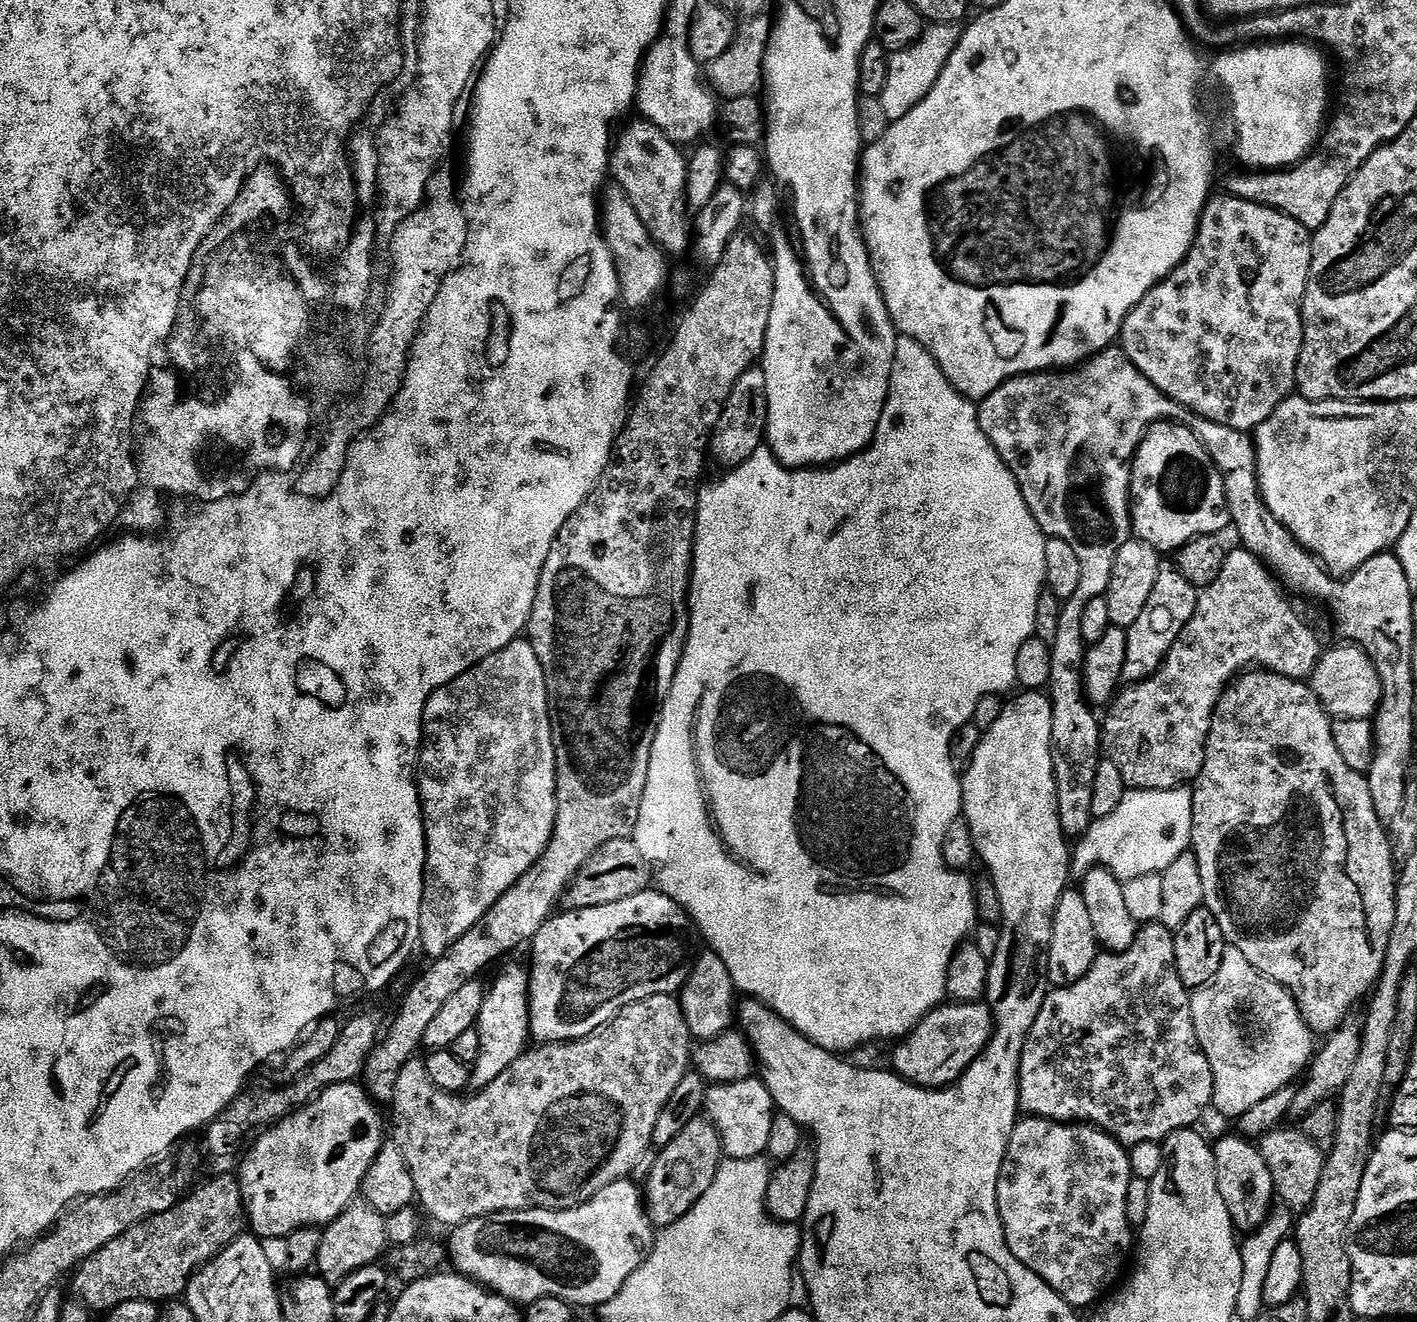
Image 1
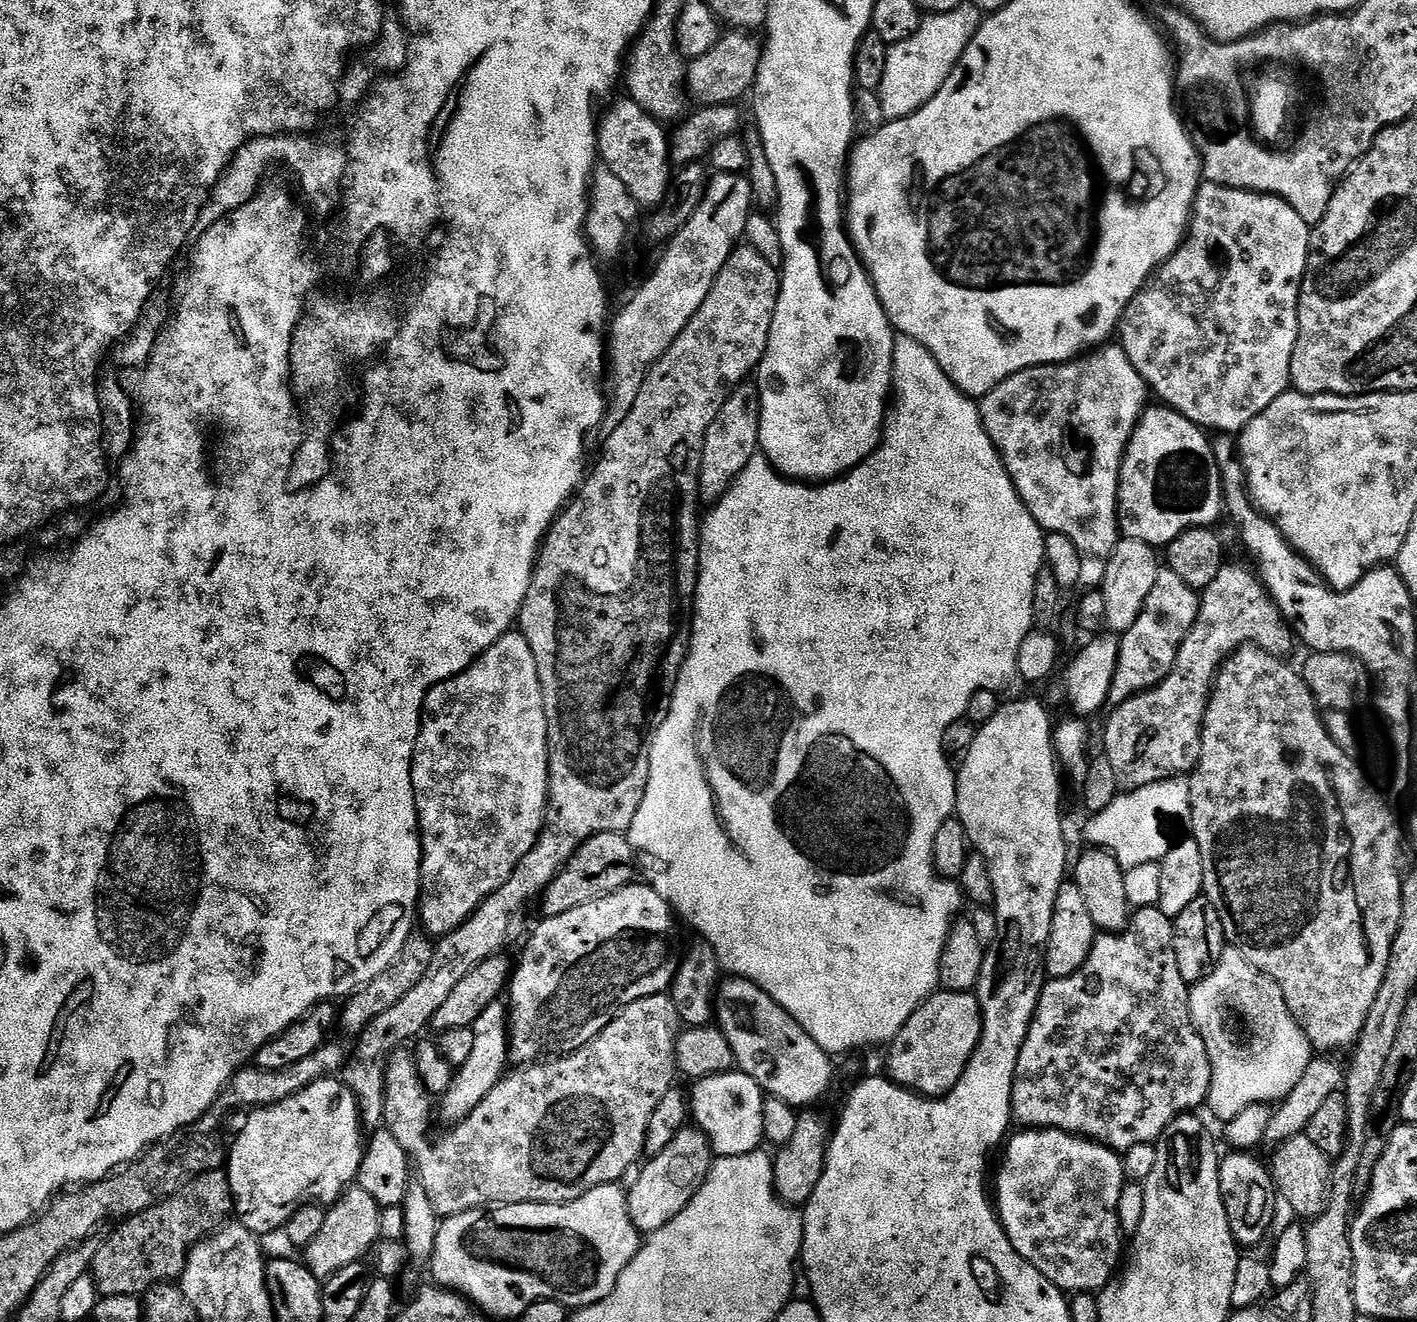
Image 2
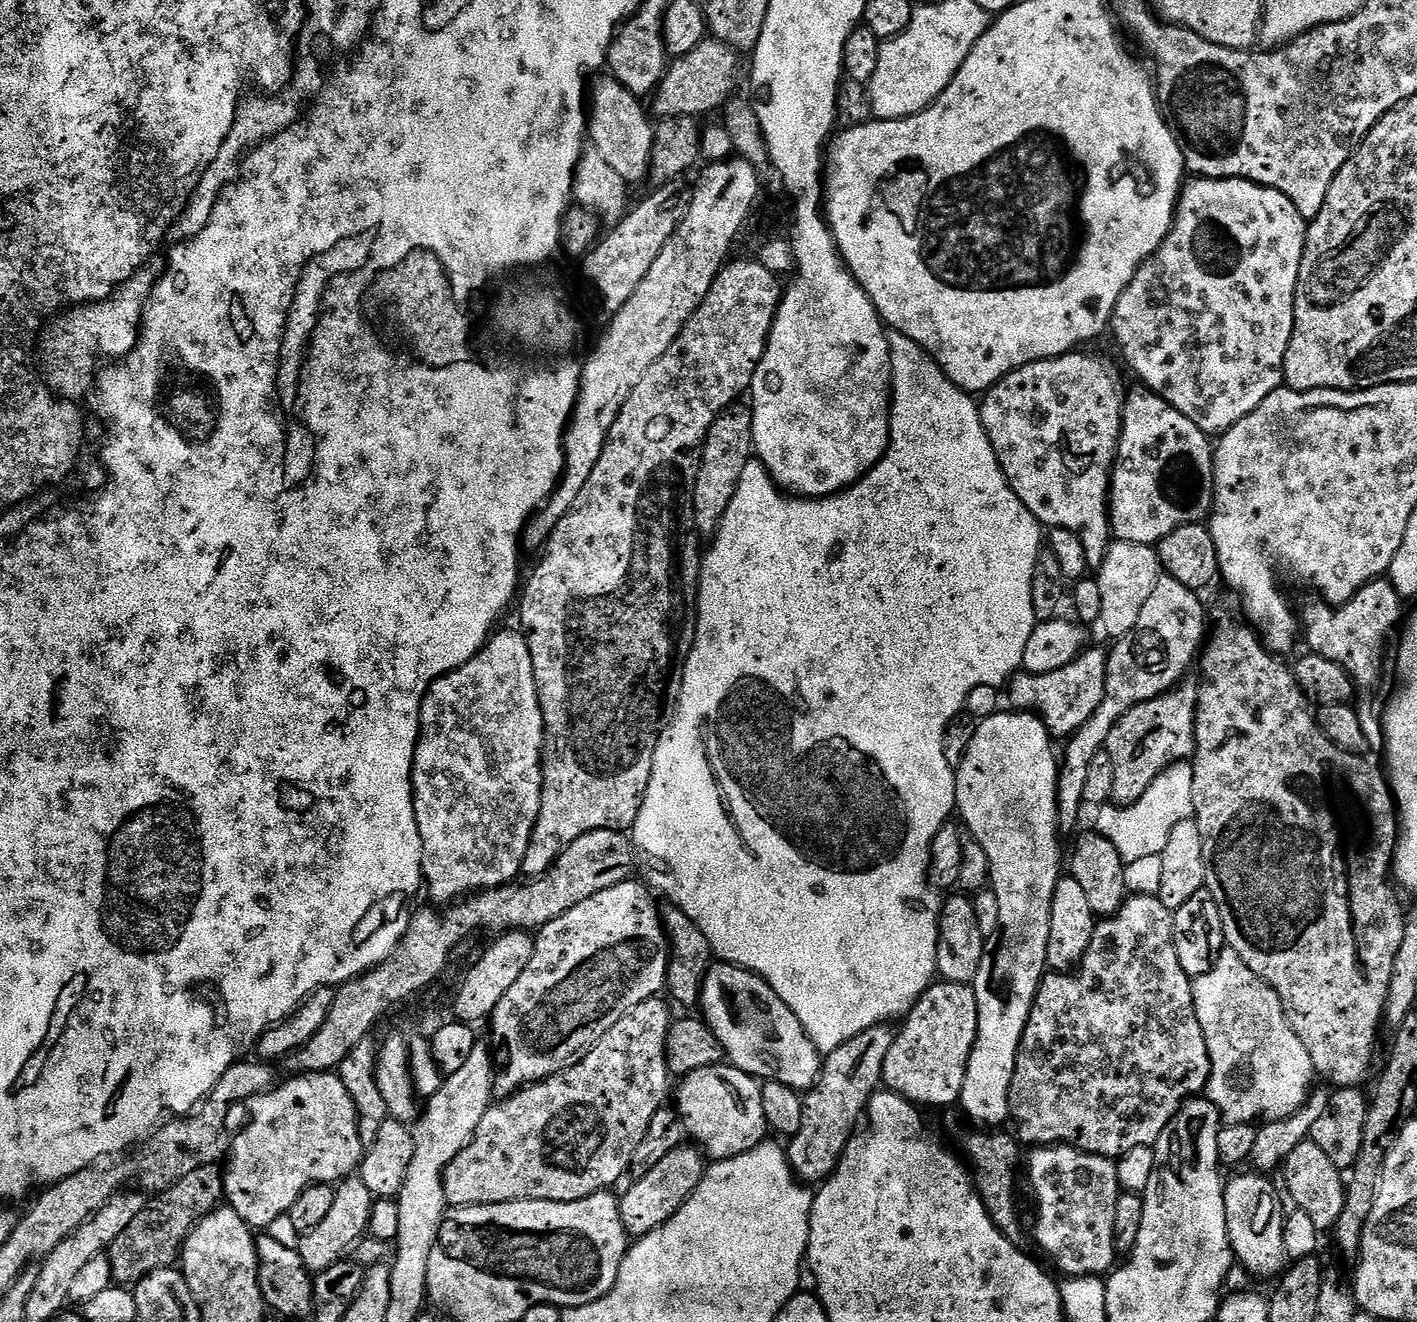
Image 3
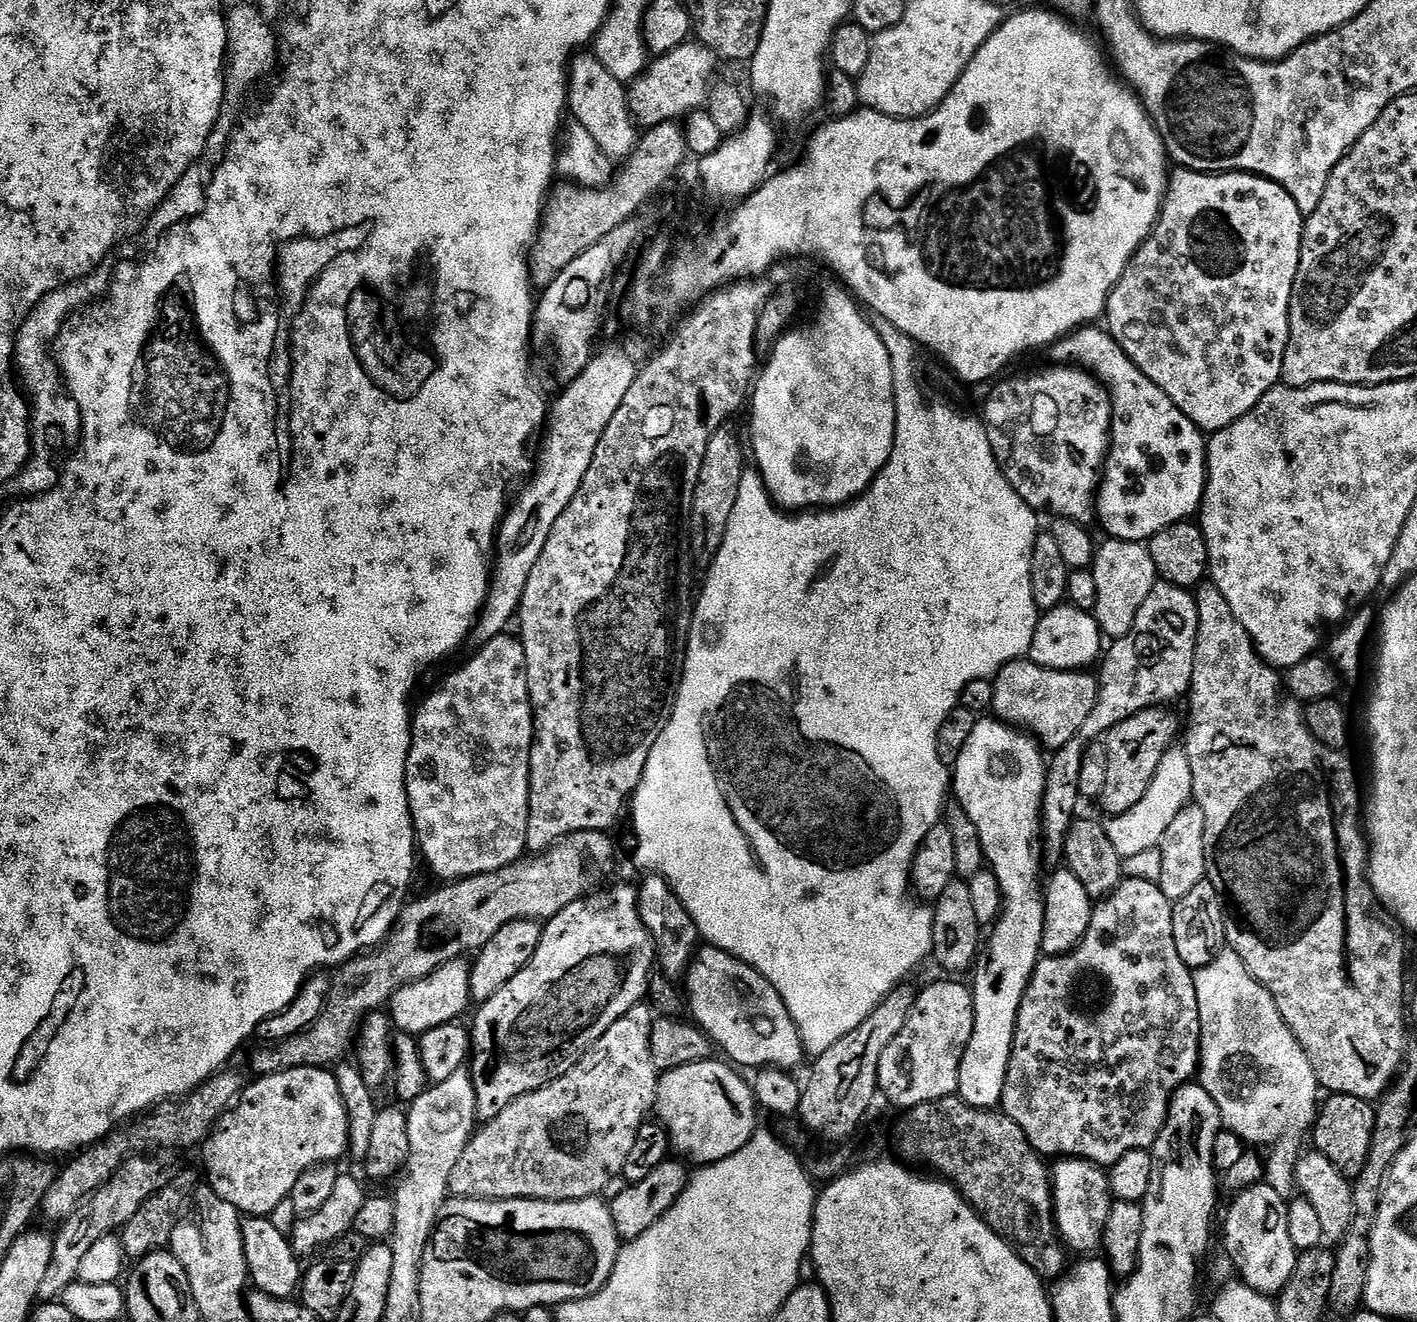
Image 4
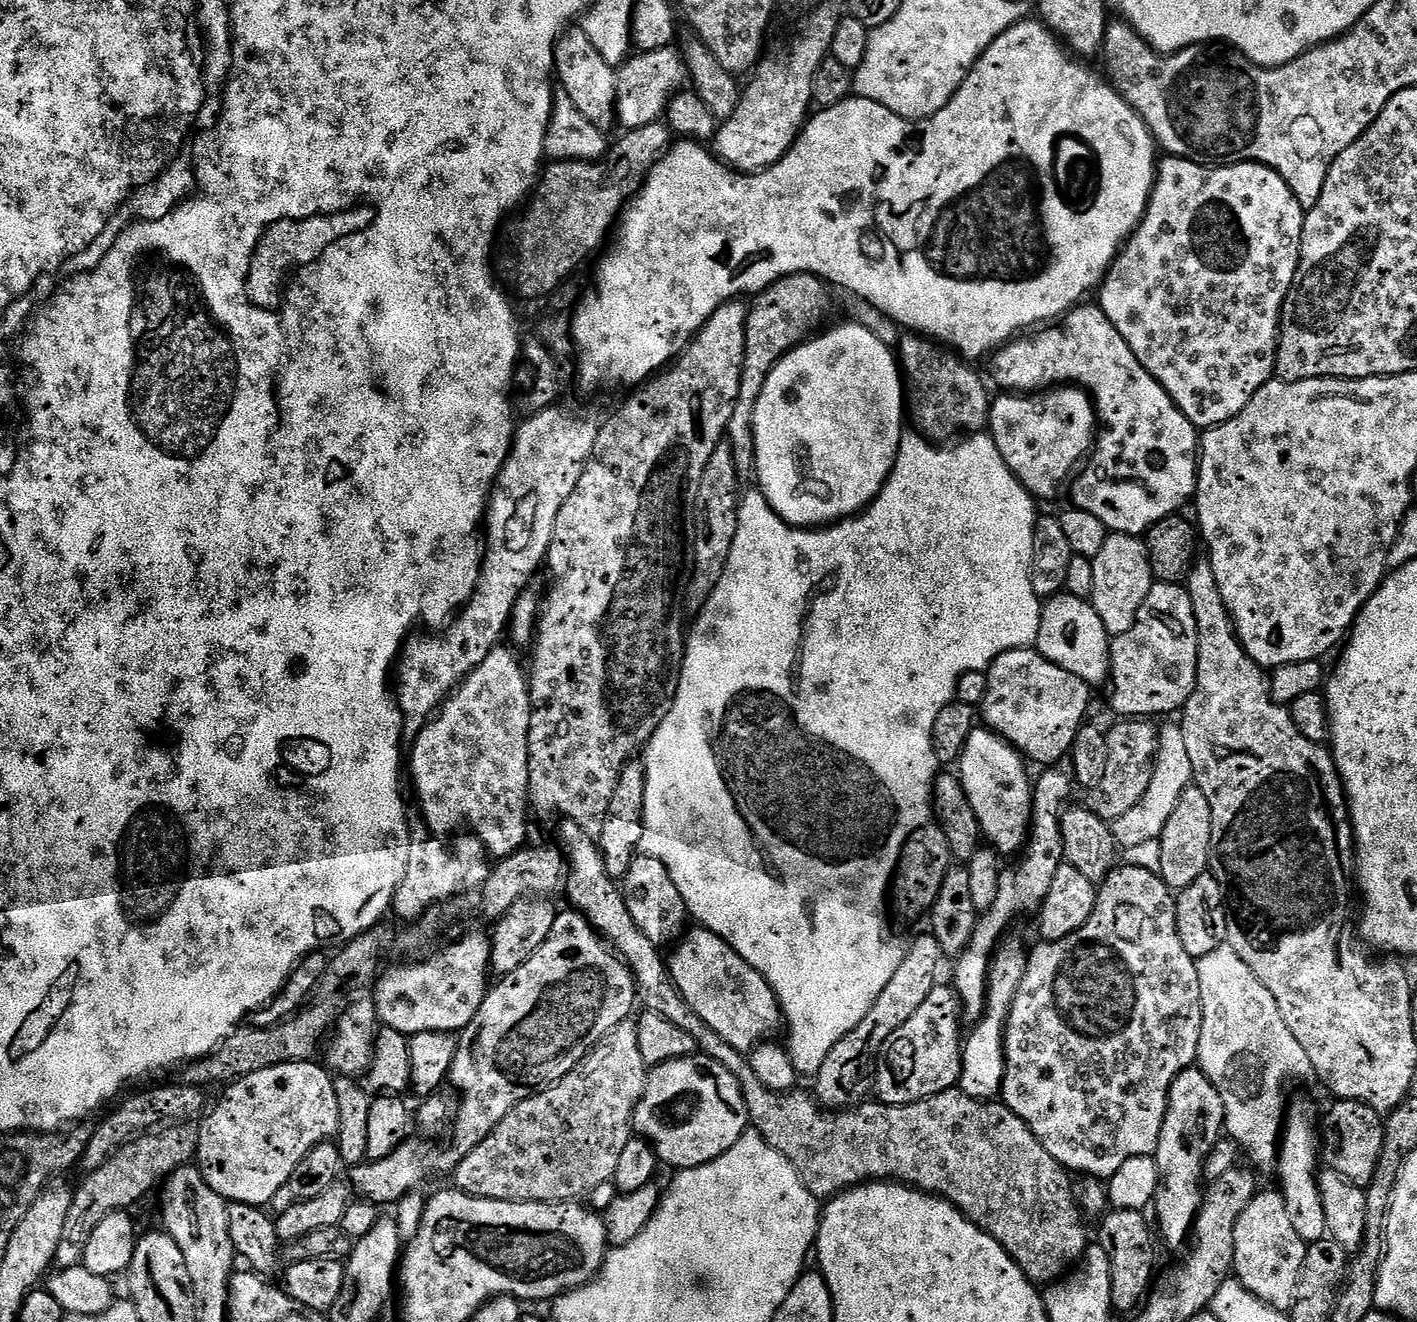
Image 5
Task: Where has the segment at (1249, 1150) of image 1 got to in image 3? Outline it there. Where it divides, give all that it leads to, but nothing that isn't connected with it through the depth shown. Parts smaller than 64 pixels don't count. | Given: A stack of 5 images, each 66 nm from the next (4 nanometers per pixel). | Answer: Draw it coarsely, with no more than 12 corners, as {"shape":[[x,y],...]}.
{"shape":[[1267,1175],[1224,1185],[1233,1257],[1250,1277],[1289,1267],[1286,1213]]}

